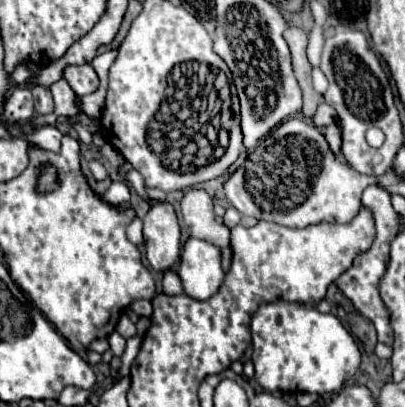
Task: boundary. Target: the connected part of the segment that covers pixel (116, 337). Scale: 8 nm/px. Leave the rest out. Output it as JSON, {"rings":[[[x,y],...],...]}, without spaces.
{"rings":[[[115,331],[115,333],[109,335],[109,347],[111,347],[111,351],[113,351],[115,357],[121,357],[123,351],[125,351],[125,339]]]}

